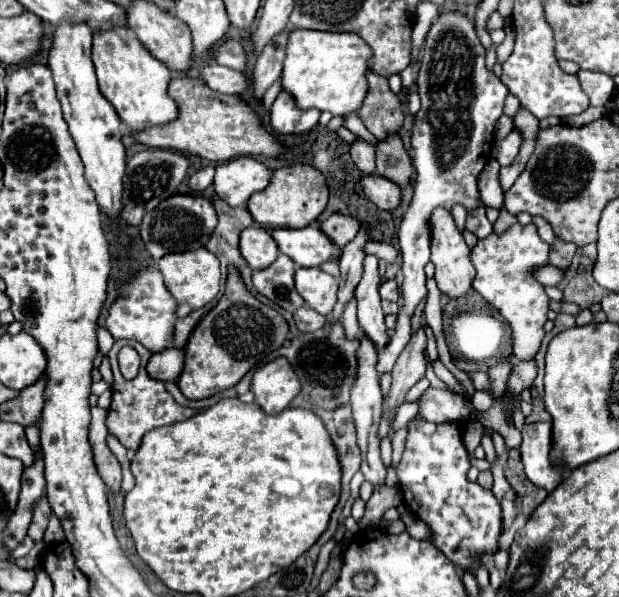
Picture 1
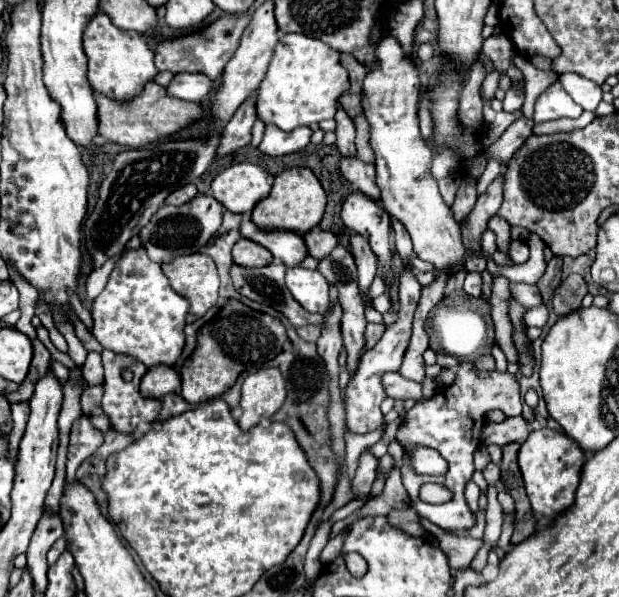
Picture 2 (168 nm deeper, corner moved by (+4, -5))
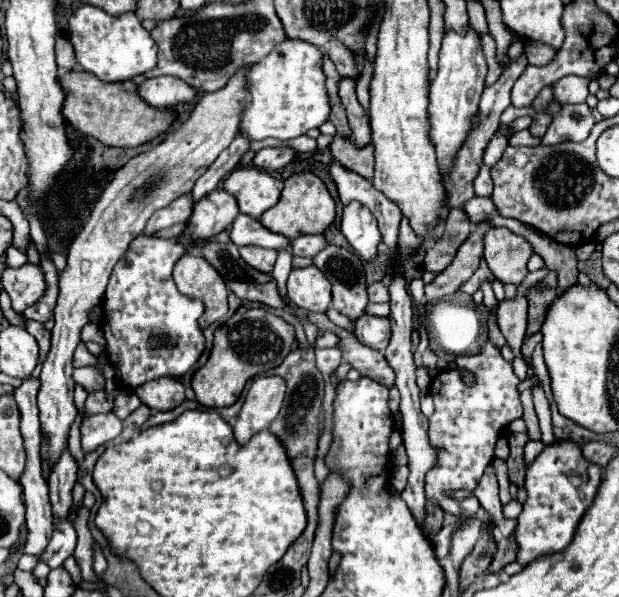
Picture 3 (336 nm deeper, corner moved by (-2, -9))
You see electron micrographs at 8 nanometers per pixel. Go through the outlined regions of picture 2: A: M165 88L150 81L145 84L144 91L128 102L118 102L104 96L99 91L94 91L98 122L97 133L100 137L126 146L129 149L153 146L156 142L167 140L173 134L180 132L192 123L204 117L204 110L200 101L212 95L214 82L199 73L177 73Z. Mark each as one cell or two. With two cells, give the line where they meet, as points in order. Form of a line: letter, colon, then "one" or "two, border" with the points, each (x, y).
A: two, border (165, 88), (164, 90), (172, 97), (197, 101), (199, 103)

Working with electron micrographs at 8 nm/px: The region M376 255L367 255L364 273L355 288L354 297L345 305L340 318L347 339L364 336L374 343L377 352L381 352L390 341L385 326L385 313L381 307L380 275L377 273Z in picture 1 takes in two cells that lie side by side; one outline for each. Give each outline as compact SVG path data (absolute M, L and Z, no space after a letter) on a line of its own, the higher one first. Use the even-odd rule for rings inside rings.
M367 255L364 262L364 273L355 288L357 299L357 321L361 327L360 333L374 343L377 352L381 352L390 341L390 335L385 326L385 313L381 307L380 275L377 273L376 255Z
M355 296L345 305L346 307L343 309L344 312L340 318L345 329L345 334L347 335L347 339L355 339L355 337L360 336L361 327L359 327L359 322L357 321L357 299Z

